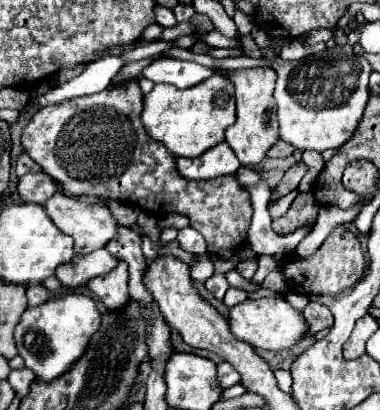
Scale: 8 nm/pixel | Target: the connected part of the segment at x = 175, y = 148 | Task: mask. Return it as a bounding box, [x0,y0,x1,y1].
[141,74,235,156]

